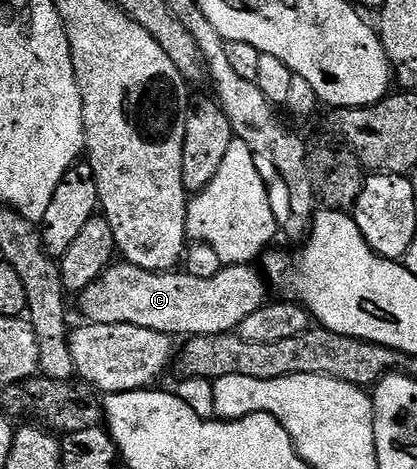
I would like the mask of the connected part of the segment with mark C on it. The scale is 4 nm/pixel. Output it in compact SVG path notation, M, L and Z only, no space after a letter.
M118 261L107 267L101 279L88 290L81 292L82 311L91 323L131 323L140 325L140 329L156 329L171 337L229 335L237 332L244 317L252 317L252 313L267 302L267 284L254 269L250 265L226 265L214 277L200 280L187 273L145 271L131 263Z

